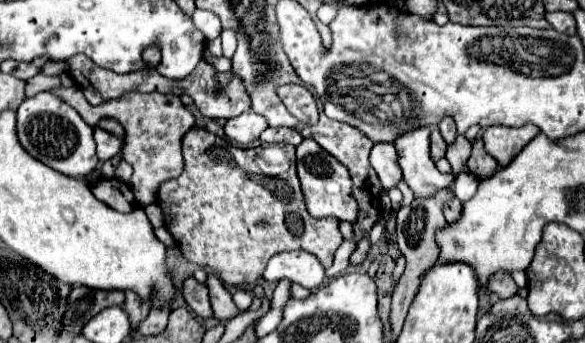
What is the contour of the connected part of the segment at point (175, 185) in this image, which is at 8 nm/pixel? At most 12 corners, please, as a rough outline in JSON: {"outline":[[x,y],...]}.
{"outline":[[193,126],[159,186],[183,256],[231,286],[281,250],[325,268],[343,236],[307,212],[293,156]]}

